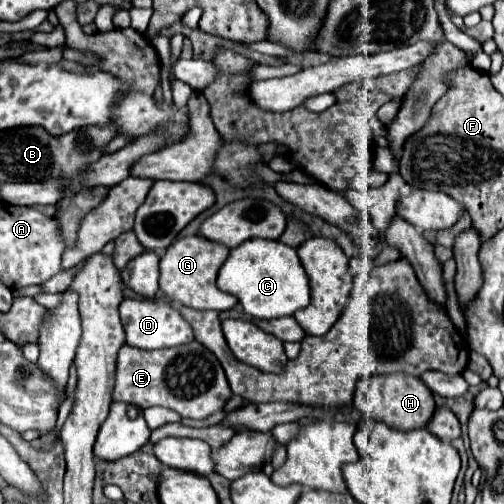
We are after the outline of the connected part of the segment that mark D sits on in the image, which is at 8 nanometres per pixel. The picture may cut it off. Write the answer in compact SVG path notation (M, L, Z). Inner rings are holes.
M161 294L157 302L151 300L123 300L119 306L121 324L127 334L127 344L141 348L141 350L157 350L157 348L171 348L179 344L187 344L193 340L193 330L183 322L179 312L165 302L165 296Z

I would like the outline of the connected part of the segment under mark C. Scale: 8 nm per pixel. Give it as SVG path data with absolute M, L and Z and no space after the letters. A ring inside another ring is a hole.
M251 238L245 240L241 246L233 248L229 252L229 258L219 270L217 276L217 288L223 292L229 292L239 298L245 314L253 318L281 318L281 316L291 316L295 310L305 308L309 304L309 278L301 266L301 260L295 252L295 248L279 242L279 240L261 240L261 238Z

